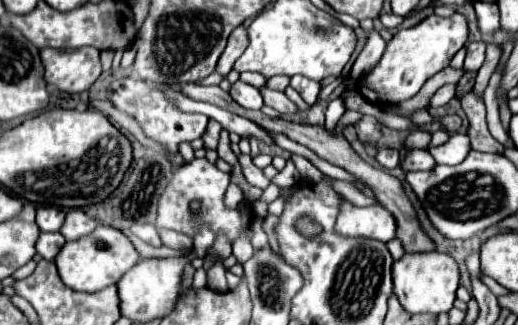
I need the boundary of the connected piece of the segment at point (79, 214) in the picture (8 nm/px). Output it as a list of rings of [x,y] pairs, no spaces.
[[[72,208],[66,214],[66,220],[64,220],[60,232],[62,232],[62,236],[66,240],[78,240],[82,236],[88,236],[96,226],[98,226],[96,220],[90,218],[84,210],[81,208]]]

